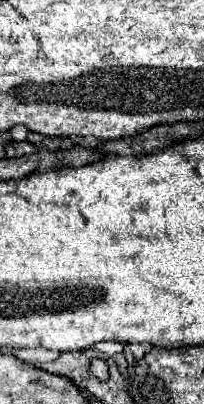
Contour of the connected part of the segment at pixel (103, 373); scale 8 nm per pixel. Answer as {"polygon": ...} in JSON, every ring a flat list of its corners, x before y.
{"polygon":[[93,358,91,360,91,374,97,376,99,380,107,380,109,378,109,372,107,372,107,364,99,358]]}

